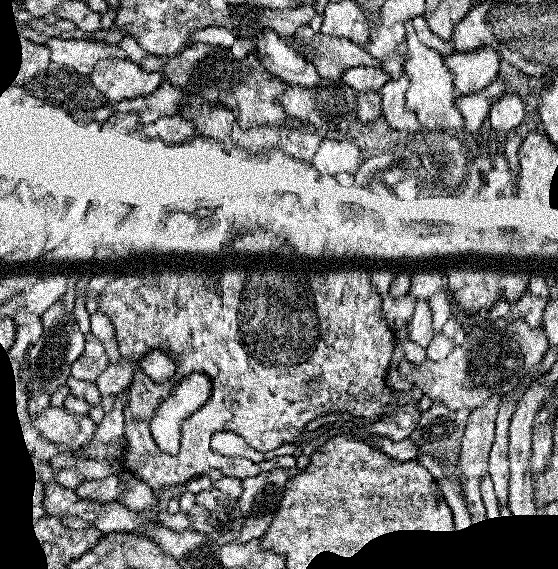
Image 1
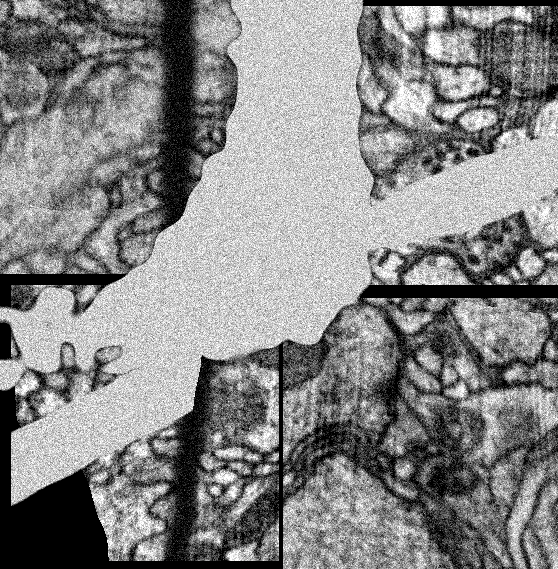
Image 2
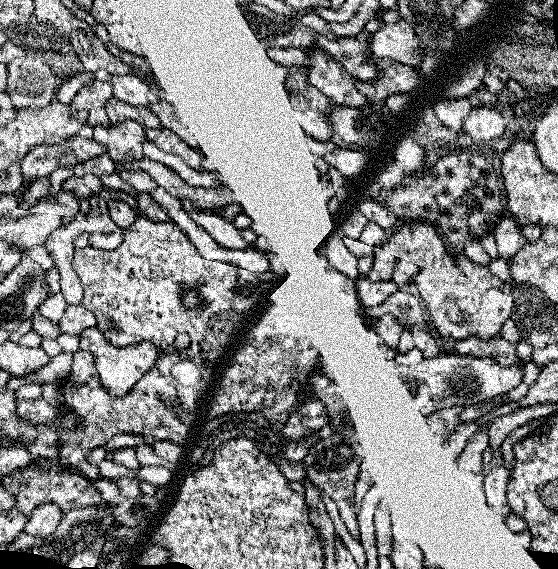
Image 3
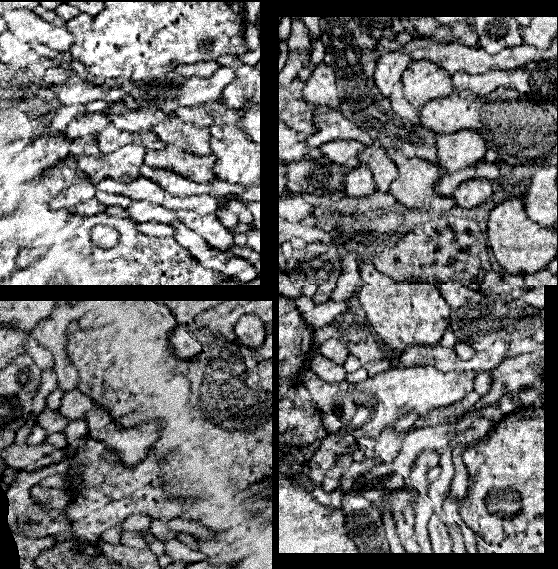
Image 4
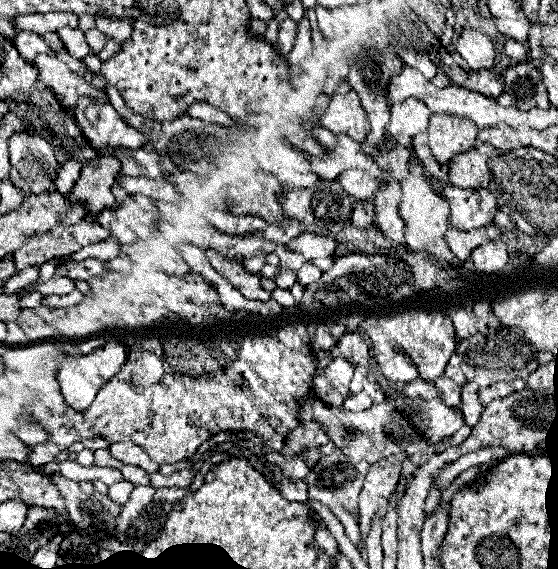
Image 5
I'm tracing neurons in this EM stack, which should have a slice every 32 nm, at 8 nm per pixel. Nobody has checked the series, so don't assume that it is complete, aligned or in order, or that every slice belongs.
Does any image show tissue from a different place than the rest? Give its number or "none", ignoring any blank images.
none

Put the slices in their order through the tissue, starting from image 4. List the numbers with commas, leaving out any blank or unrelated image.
4, 2, 3, 5, 1

